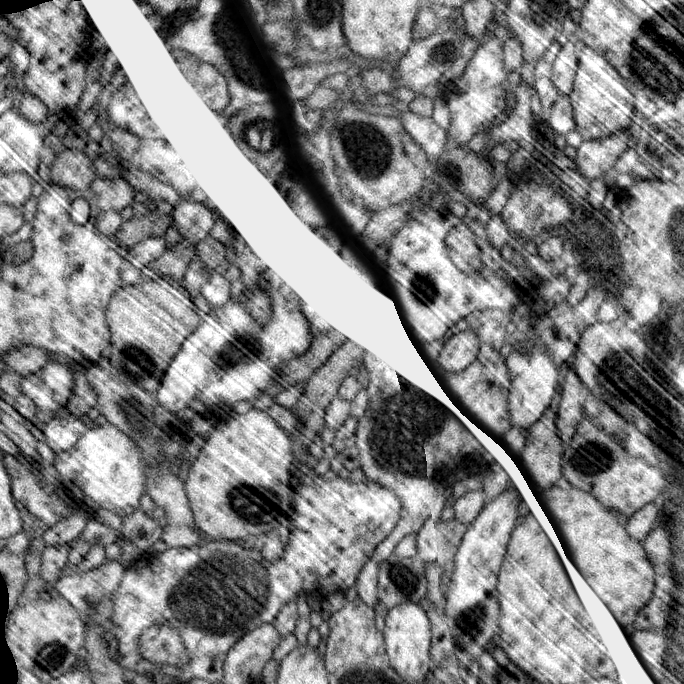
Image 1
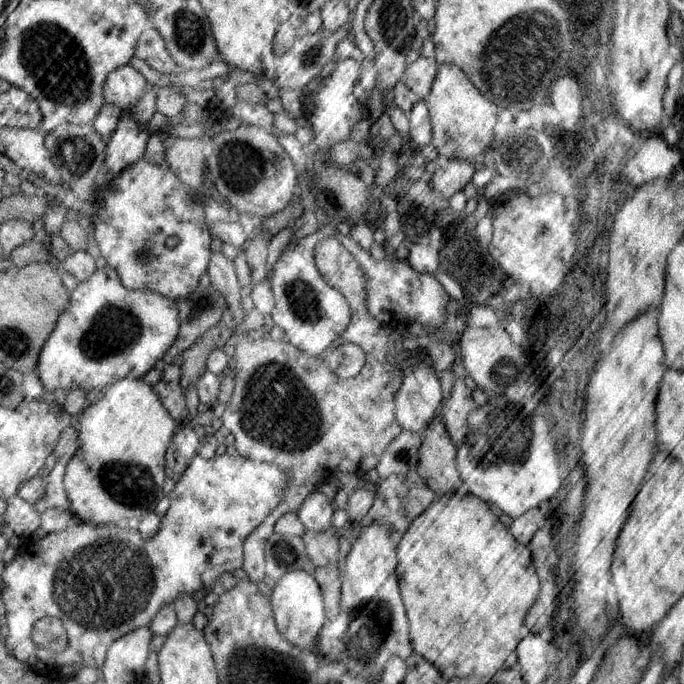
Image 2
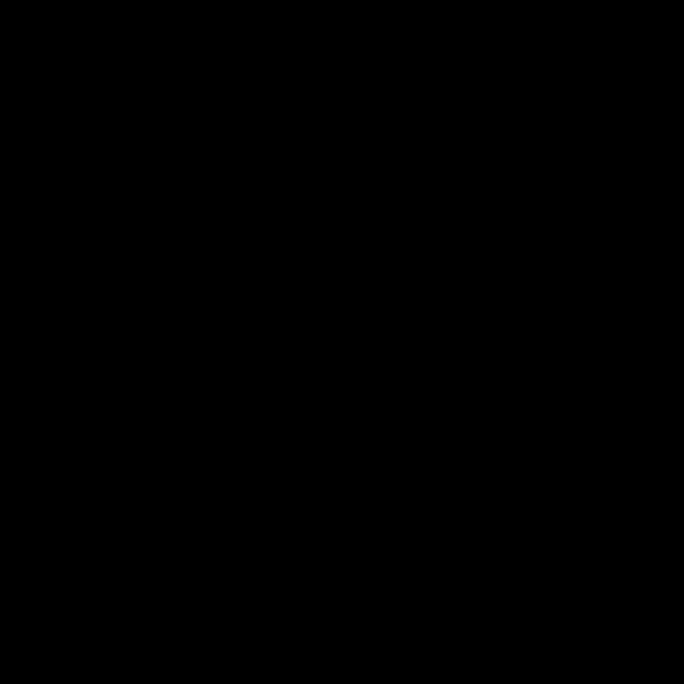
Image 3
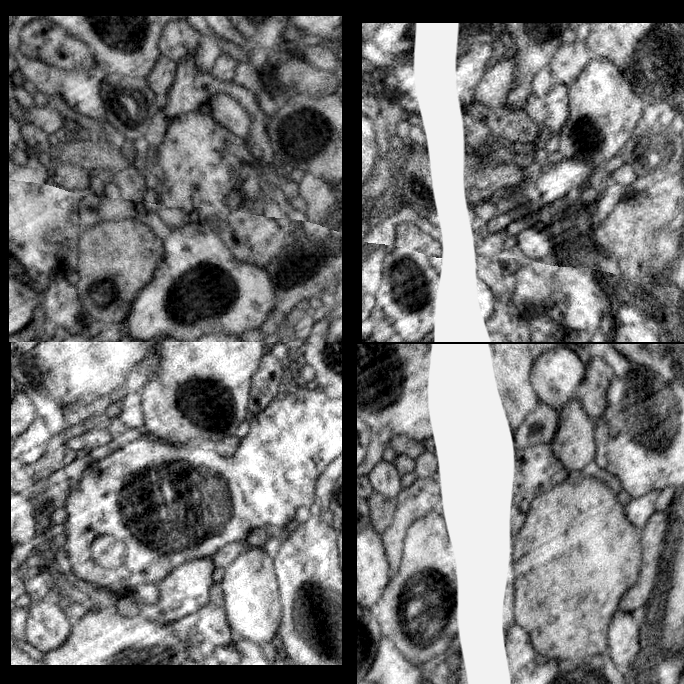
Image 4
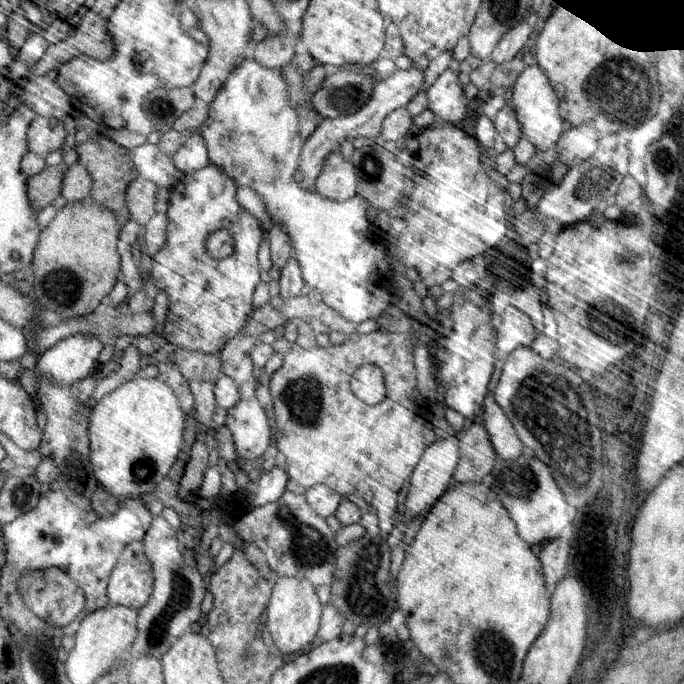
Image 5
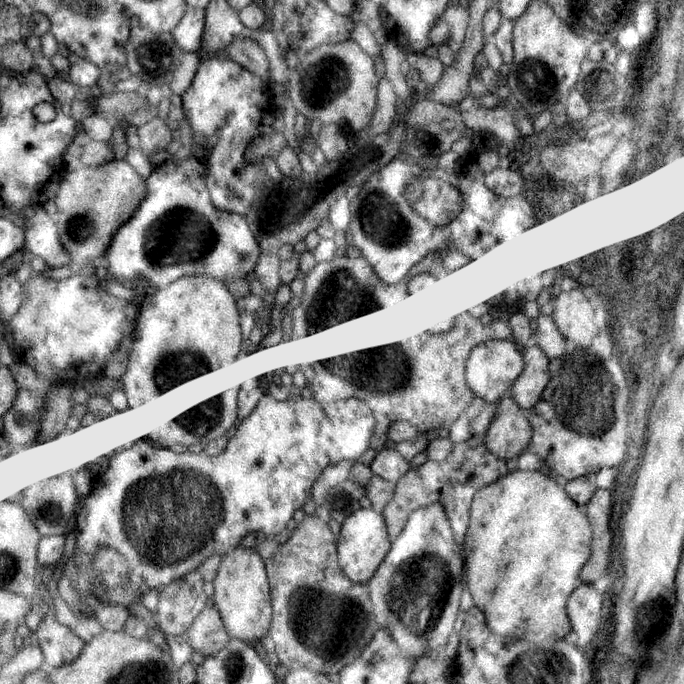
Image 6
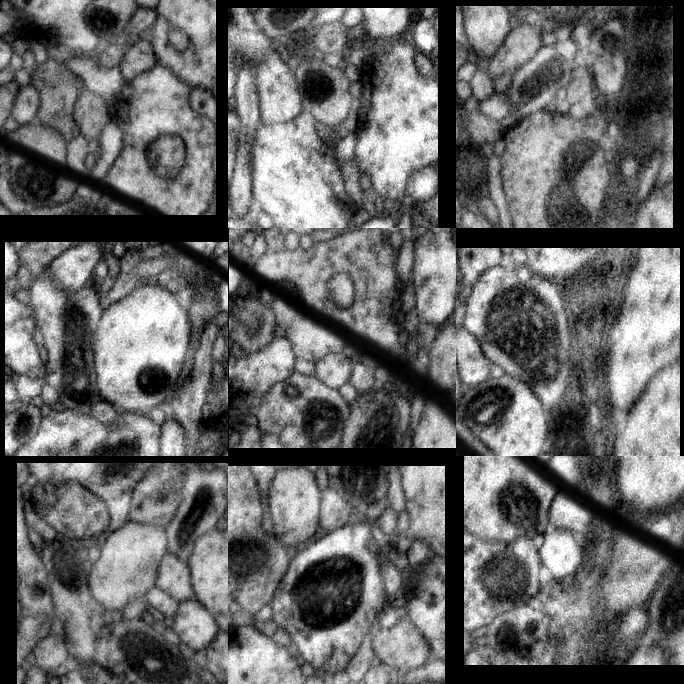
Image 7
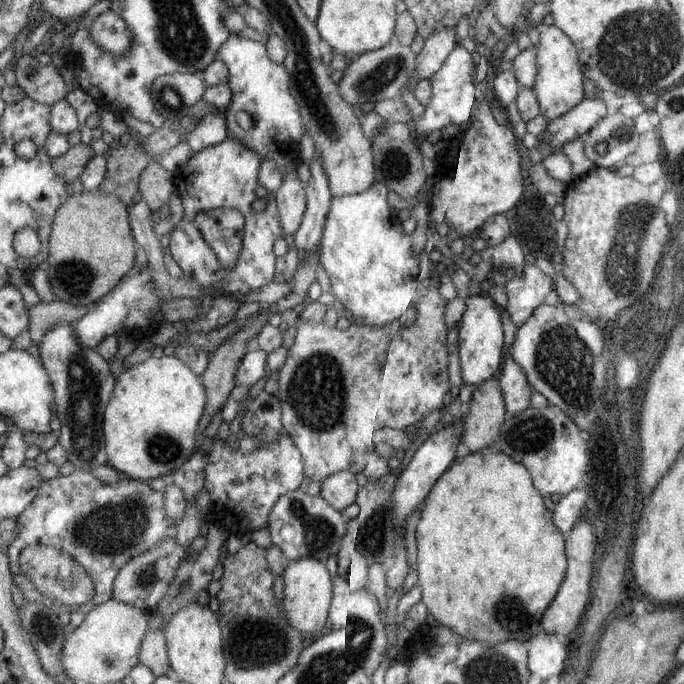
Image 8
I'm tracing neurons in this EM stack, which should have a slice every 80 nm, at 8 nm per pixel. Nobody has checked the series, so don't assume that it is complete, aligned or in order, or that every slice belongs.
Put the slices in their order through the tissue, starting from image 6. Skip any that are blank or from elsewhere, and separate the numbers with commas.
6, 4, 2, 1, 8, 7, 5

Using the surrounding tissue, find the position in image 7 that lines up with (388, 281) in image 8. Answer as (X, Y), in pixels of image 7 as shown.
(327, 211)

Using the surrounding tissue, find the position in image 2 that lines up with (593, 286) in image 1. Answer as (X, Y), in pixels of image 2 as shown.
(465, 292)

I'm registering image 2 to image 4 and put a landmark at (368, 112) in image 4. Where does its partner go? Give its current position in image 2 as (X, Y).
(286, 134)

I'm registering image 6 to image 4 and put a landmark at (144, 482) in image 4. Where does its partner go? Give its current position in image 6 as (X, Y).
(139, 490)

